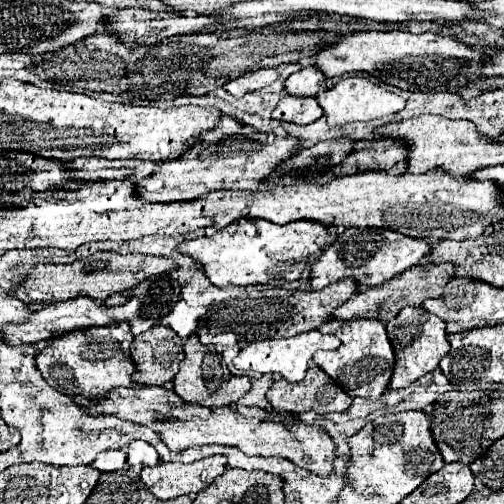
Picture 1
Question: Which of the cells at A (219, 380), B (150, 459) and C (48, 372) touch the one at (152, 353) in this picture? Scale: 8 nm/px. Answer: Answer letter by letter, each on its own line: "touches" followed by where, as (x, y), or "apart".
A: touches (181, 362)
B: apart
C: touches (134, 360)

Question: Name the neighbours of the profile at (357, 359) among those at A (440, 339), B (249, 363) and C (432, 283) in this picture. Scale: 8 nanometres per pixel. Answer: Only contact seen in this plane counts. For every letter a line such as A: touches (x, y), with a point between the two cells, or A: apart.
A: touches (394, 355)
B: touches (327, 349)
C: touches (367, 318)

